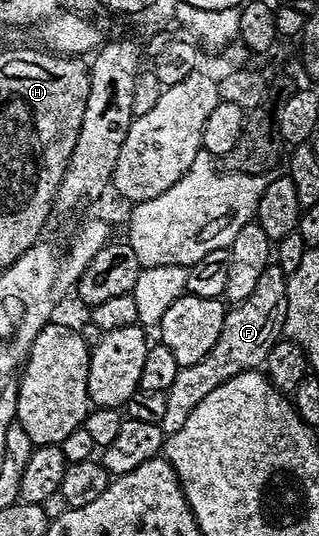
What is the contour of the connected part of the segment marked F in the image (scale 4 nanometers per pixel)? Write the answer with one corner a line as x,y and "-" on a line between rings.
271,264
263,272
263,276
259,276
255,284
255,292
251,292
251,296
247,296
247,300
230,305
226,309
223,332
219,332
219,340
215,340
215,348
211,348
211,352
207,352
203,360
190,366
182,366
171,388
165,391
167,404
159,423
165,435
179,432
179,428
187,424
187,416
195,412
195,404
199,404
203,396
215,392
219,384
231,380
231,376
239,376
244,370
258,369
264,363
271,348
283,334
287,312
288,283
286,274
275,264

